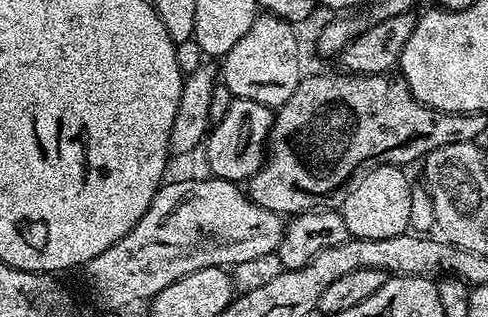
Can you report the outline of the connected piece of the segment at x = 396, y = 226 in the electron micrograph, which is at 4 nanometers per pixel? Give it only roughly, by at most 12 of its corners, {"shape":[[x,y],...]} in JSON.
{"shape":[[372,165],[346,191],[352,238],[408,233],[413,182],[404,167]]}

